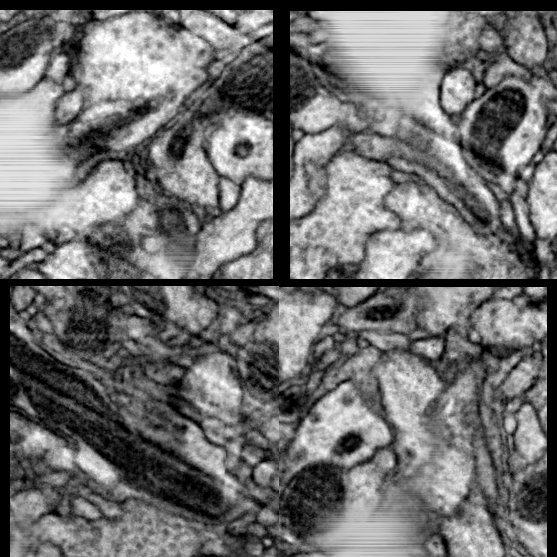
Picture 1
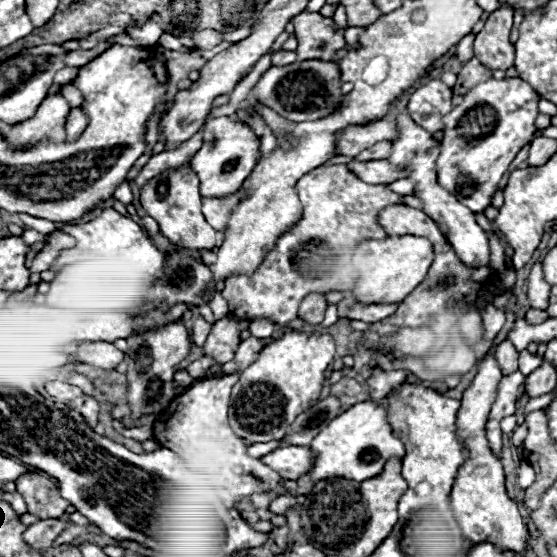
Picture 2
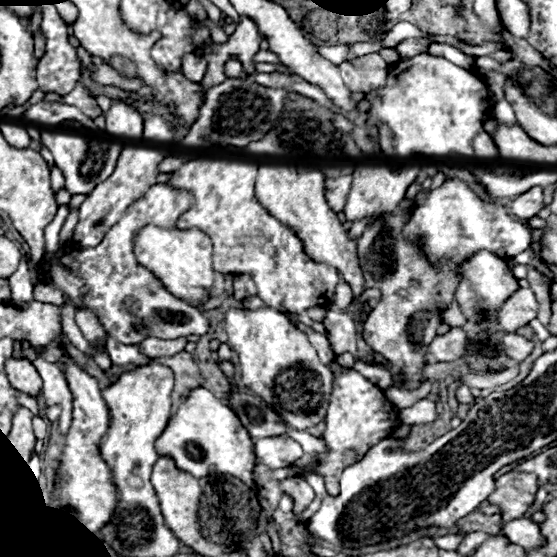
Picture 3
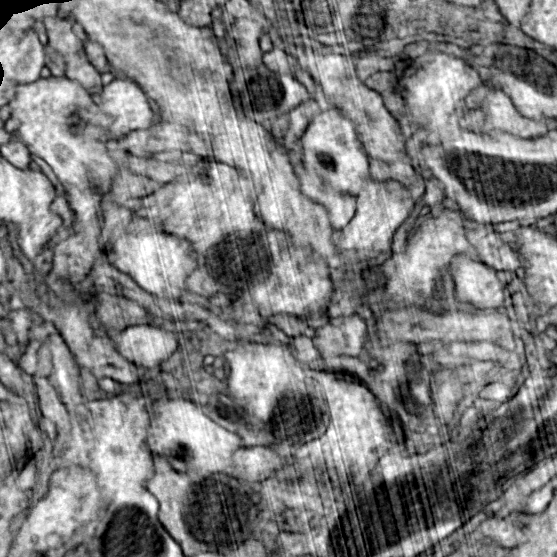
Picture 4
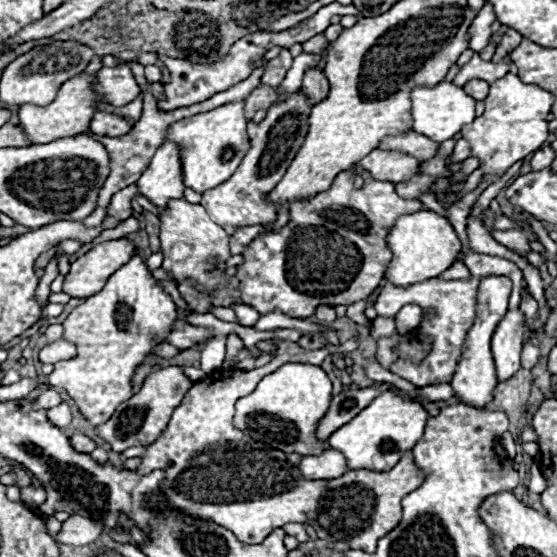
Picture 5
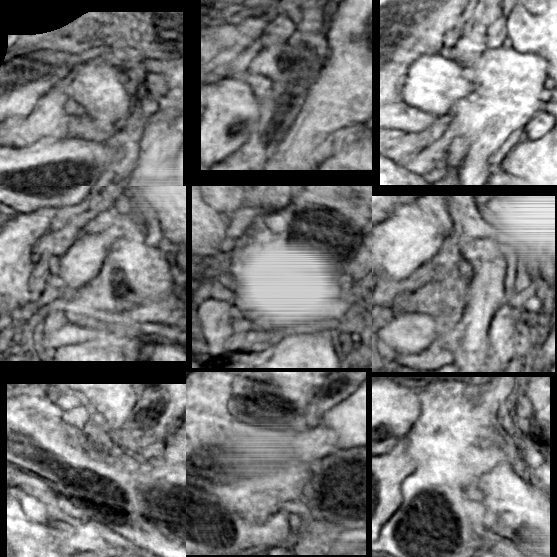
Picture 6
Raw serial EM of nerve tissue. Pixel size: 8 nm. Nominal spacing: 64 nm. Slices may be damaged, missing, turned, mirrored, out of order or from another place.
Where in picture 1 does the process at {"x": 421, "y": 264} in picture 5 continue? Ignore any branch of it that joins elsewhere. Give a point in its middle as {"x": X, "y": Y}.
{"x": 391, "y": 257}

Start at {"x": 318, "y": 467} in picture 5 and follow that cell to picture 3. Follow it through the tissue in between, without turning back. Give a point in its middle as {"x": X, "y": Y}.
{"x": 278, "y": 452}

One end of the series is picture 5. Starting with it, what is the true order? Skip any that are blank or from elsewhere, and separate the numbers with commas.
5, 6, 4, 2, 3, 1

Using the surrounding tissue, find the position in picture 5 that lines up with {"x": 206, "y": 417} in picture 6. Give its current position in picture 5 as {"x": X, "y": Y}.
{"x": 206, "y": 432}

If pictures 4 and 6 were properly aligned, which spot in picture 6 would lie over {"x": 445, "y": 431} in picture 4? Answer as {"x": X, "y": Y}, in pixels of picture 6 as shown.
{"x": 124, "y": 435}

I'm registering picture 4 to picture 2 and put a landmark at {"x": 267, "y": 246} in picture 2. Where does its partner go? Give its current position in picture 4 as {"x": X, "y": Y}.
{"x": 289, "y": 246}

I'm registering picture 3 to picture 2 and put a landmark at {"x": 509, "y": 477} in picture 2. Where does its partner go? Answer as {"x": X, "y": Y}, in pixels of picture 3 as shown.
{"x": 48, "y": 471}

